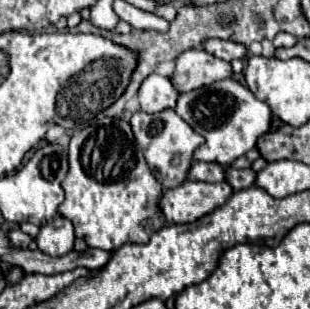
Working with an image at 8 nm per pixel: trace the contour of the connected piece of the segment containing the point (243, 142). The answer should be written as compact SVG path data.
M221 79L207 87L199 87L187 93L181 93L175 105L177 115L181 115L199 135L205 137L205 143L195 151L197 161L217 161L221 165L231 165L237 157L245 155L255 147L257 139L269 131L271 111L269 107L255 99L255 95L241 85L237 79Z

